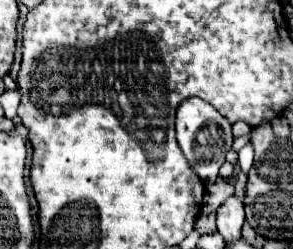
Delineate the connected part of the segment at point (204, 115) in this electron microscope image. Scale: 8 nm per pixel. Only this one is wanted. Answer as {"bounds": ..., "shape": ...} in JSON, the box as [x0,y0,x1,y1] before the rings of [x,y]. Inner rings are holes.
{"bounds":[175,98,233,184],"shape":[[[189,98],[183,100],[177,108],[177,120],[175,120],[175,128],[177,128],[177,142],[183,150],[183,154],[187,156],[189,164],[193,166],[193,170],[199,174],[199,178],[205,184],[213,184],[219,176],[219,168],[225,162],[225,154],[229,152],[231,144],[233,144],[233,132],[231,132],[231,122],[225,120],[225,116],[221,116],[211,104],[207,104],[201,98]]]}

